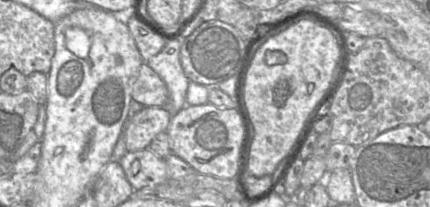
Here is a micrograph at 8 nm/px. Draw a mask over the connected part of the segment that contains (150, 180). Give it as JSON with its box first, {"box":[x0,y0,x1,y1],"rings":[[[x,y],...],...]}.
{"box":[118,148,170,190],"rings":[[[148,148],[127,152],[118,163],[134,190],[155,186],[170,179],[165,159]]]}

